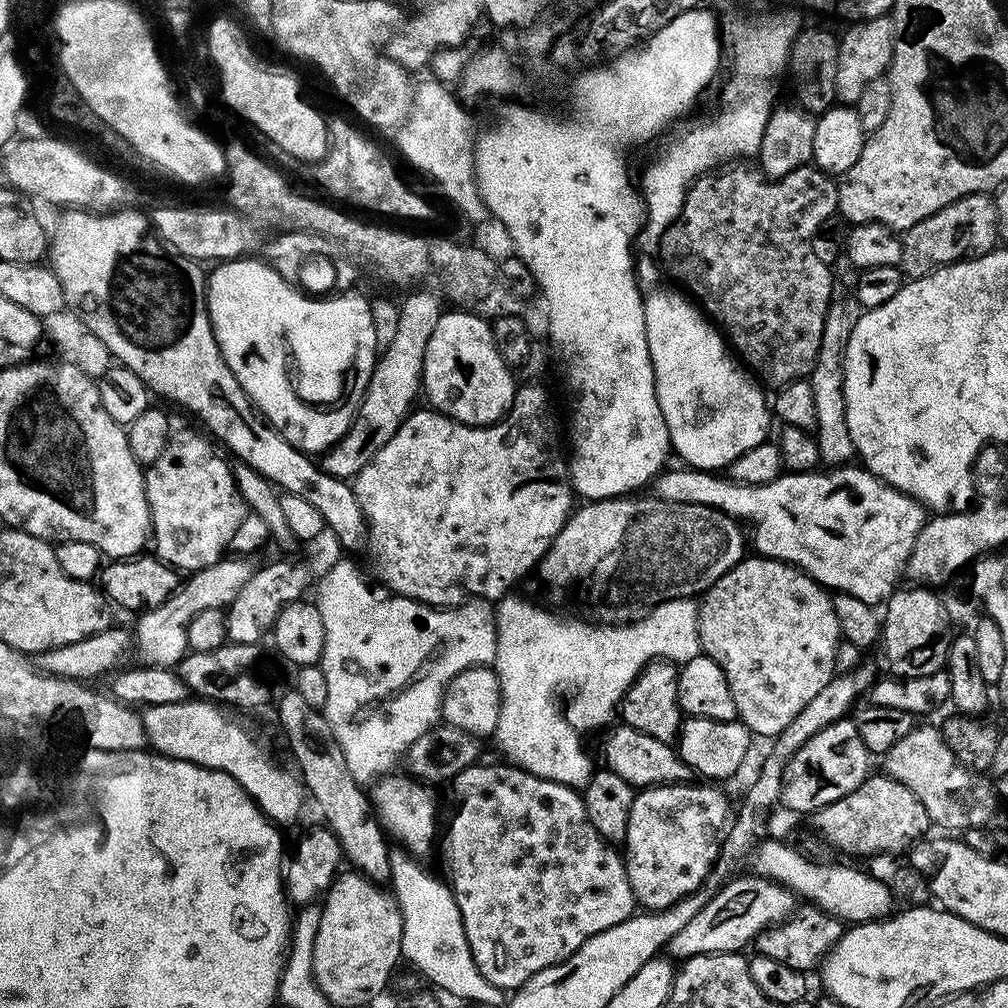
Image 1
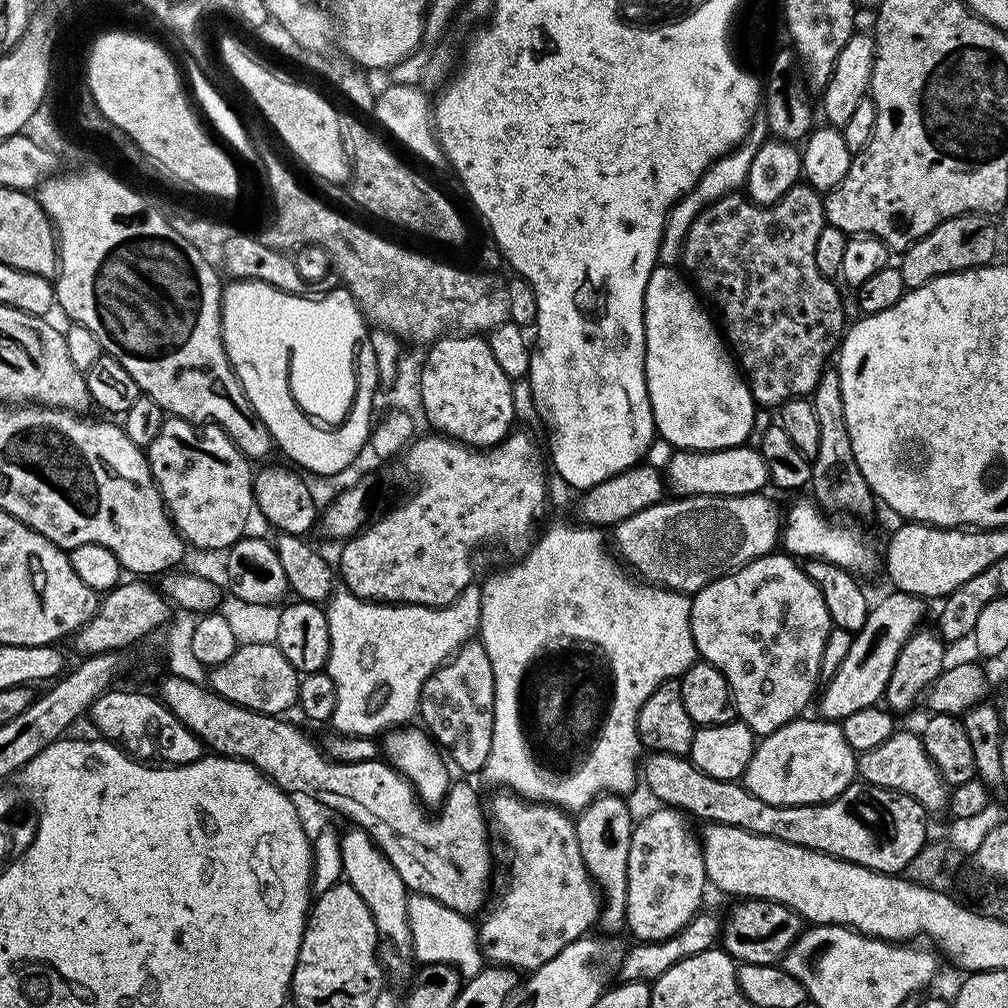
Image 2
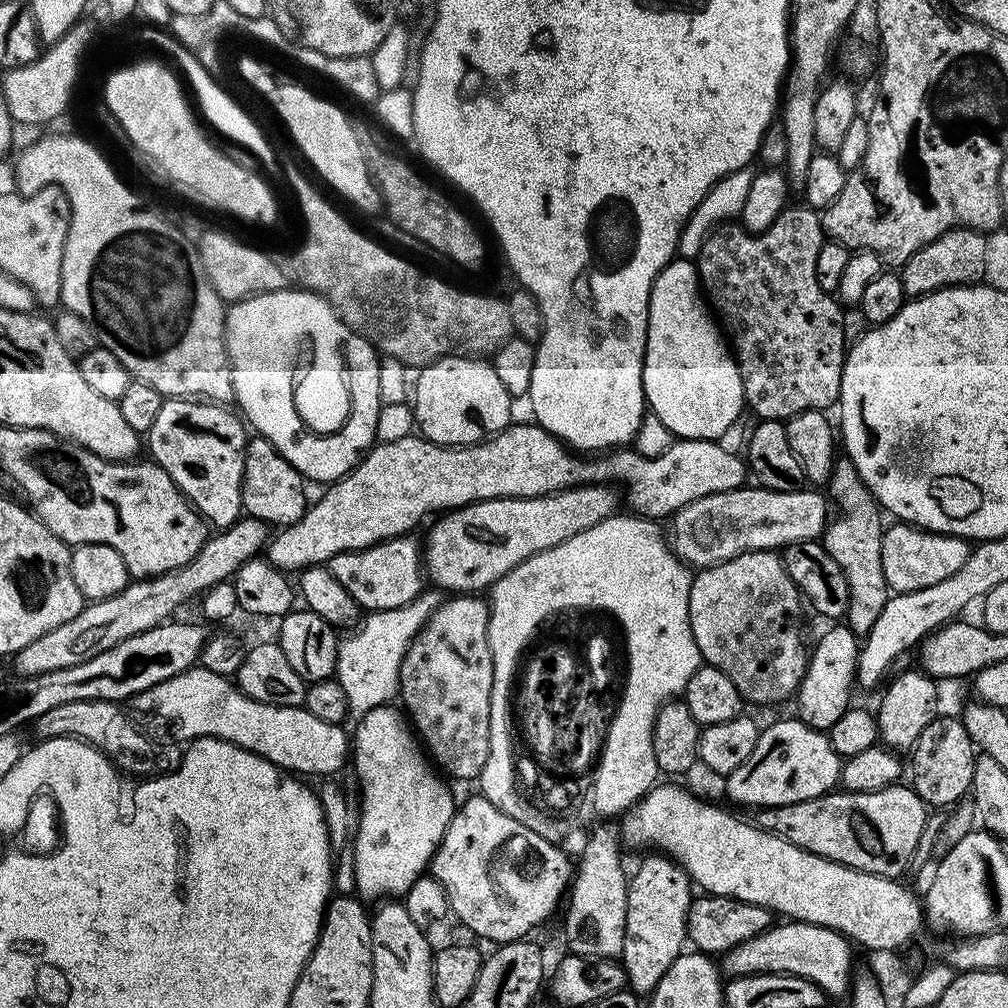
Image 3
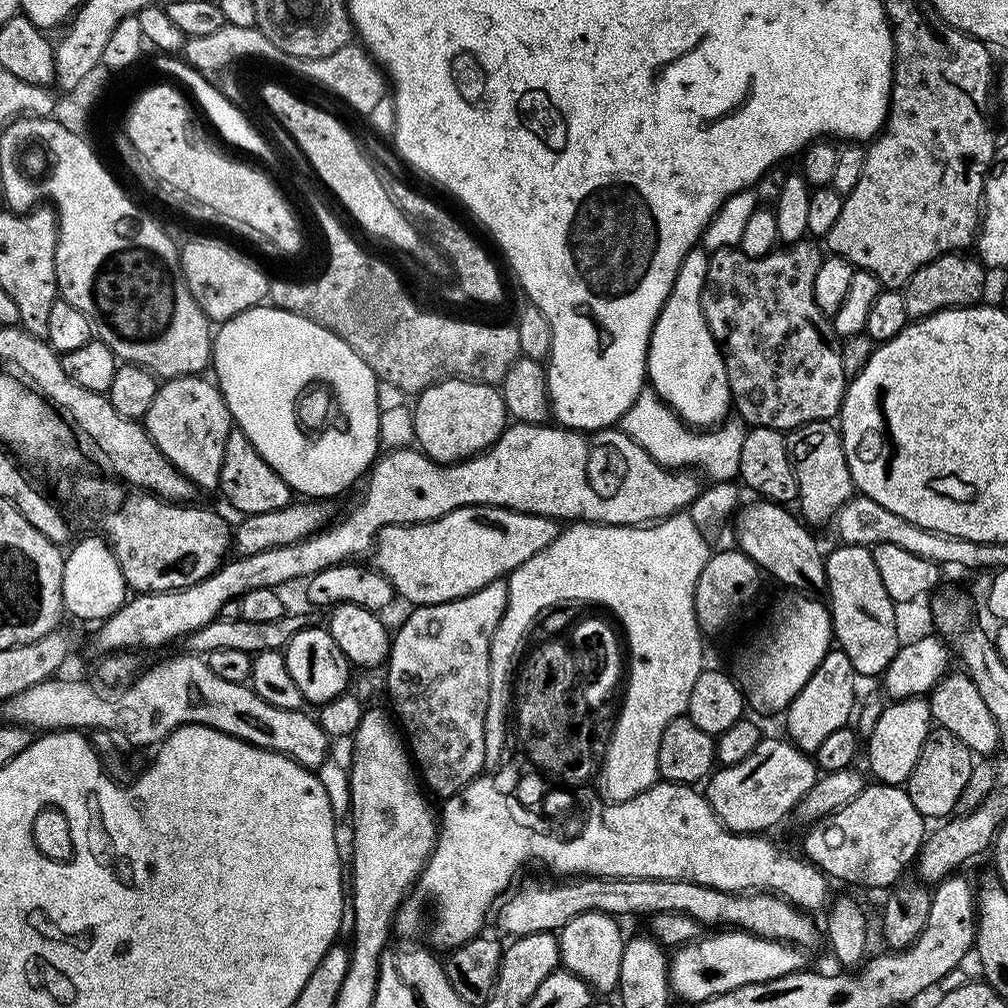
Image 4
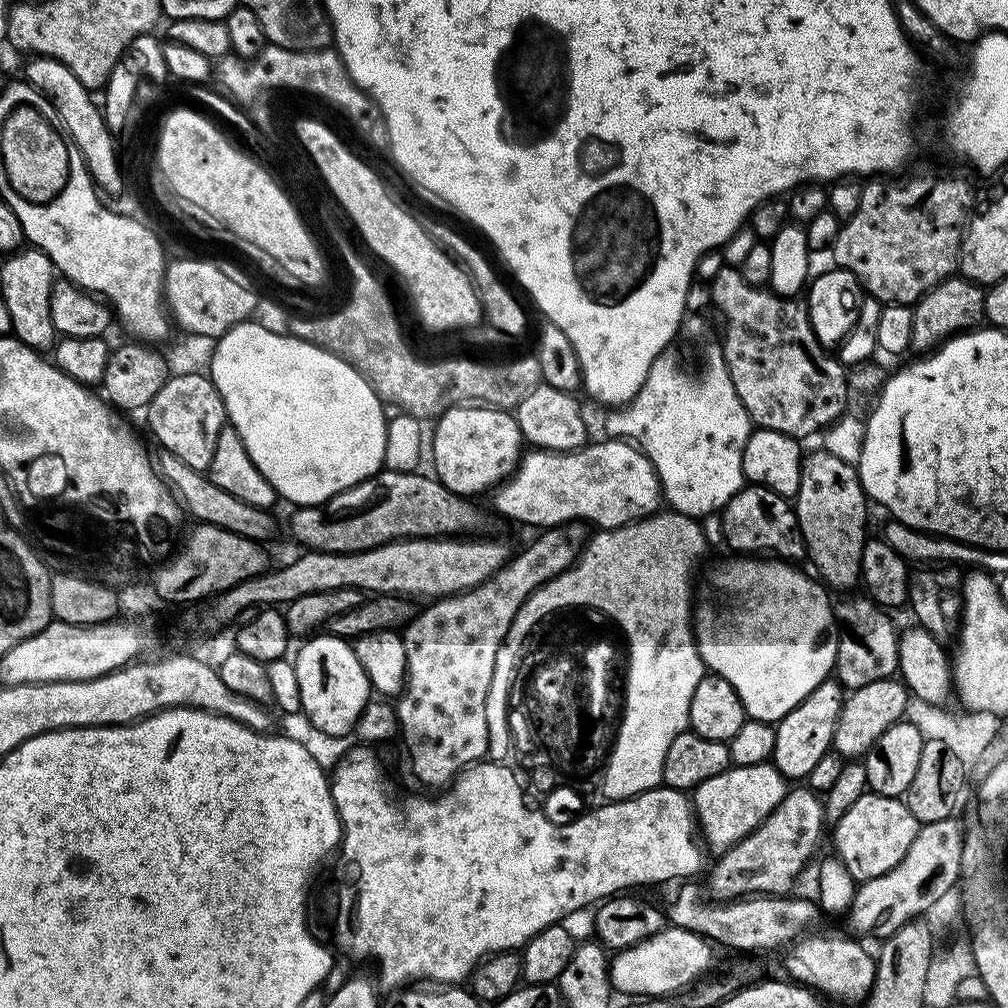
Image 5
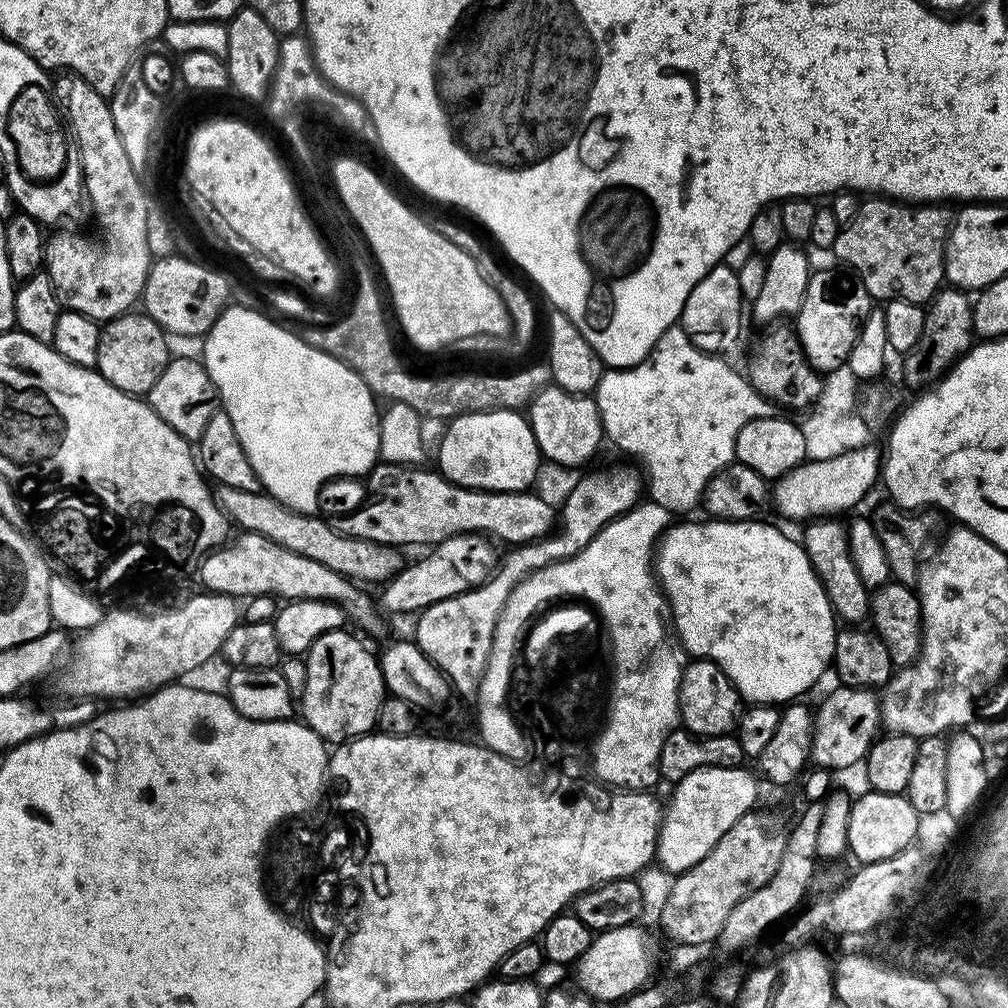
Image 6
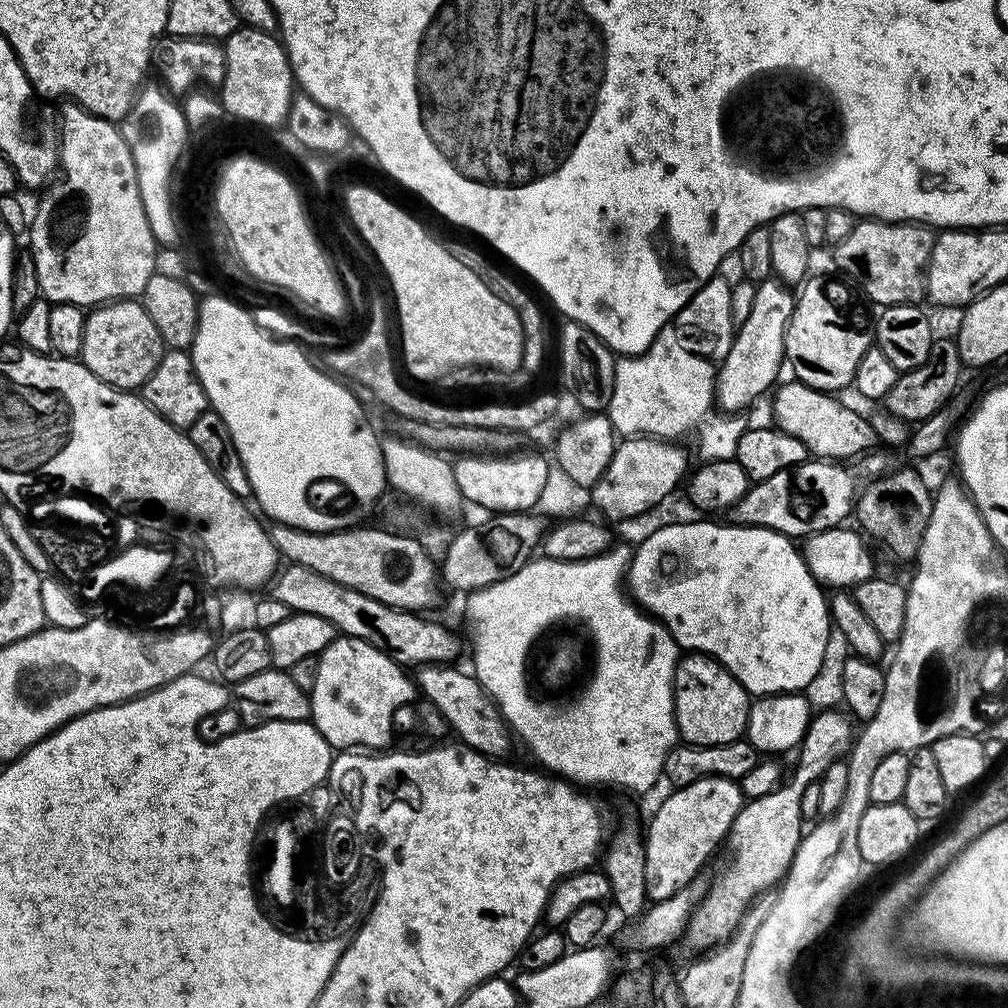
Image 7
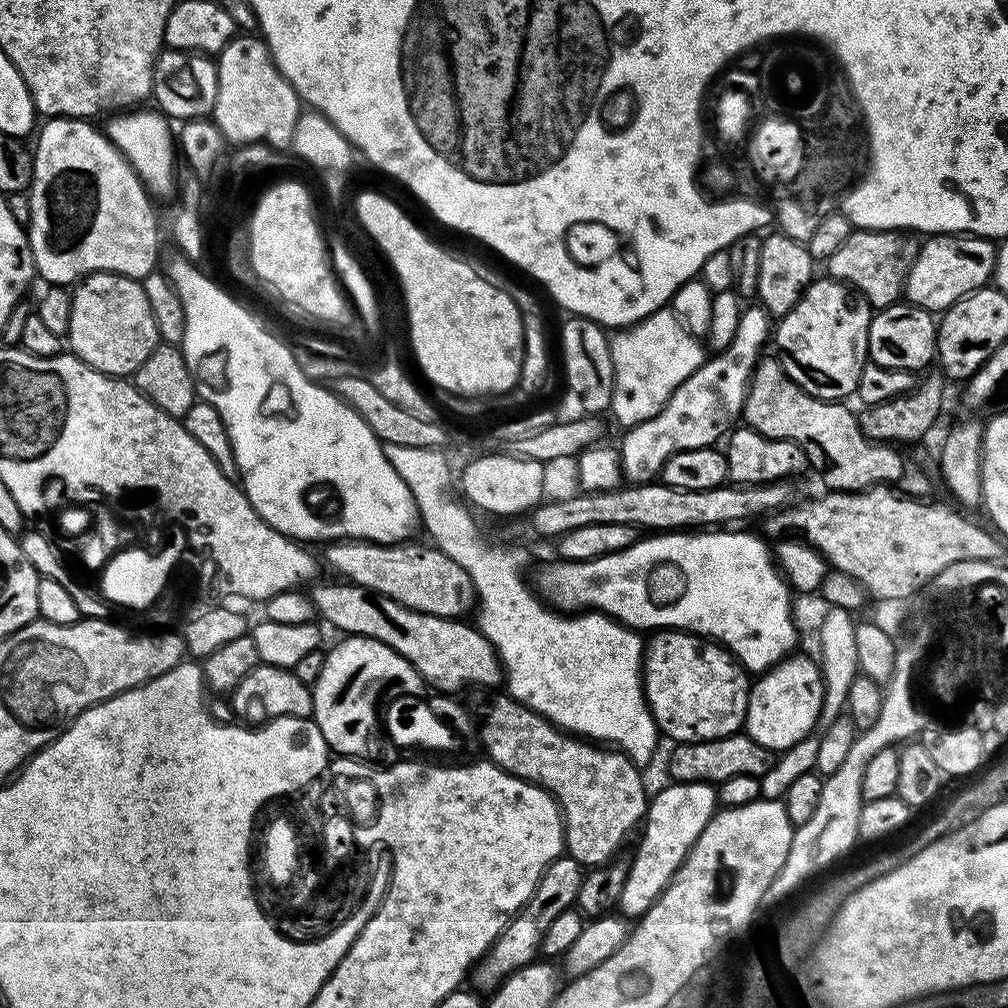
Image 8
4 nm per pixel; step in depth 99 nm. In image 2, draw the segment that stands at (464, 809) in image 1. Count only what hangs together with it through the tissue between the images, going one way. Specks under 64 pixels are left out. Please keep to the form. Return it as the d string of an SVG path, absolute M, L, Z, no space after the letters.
M508 790L497 793L492 800L492 808L490 804L490 824L495 835L497 832L508 843L508 848L512 851L512 865L508 868L508 885L505 886L500 901L483 913L484 921L479 921L480 951L485 961L493 965L531 974L550 962L554 954L566 950L566 946L581 939L587 933L584 931L591 924L597 923L602 897L595 880L586 870L582 850L578 850L576 825L569 813L553 808L551 804L529 802Z

